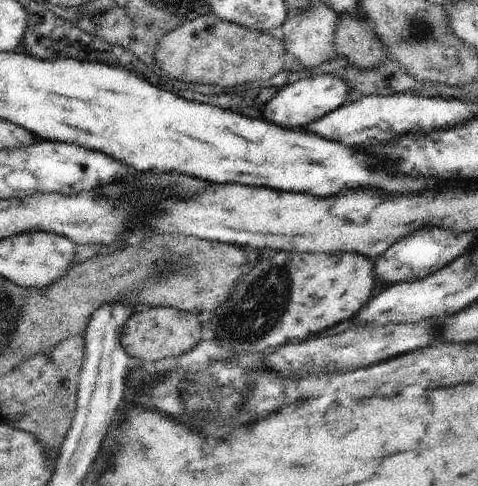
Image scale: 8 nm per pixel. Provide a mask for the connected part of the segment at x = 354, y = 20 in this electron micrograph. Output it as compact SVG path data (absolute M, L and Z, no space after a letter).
M348 13L339 16L334 42L338 56L361 70L378 68L390 57L386 46L374 33L372 24L360 13L354 17Z

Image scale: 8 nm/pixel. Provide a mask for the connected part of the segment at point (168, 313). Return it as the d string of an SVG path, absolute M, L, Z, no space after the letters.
M154 307L134 314L121 330L121 345L124 350L142 362L158 362L172 356L190 352L200 341L200 322L196 312L178 310L176 307Z

